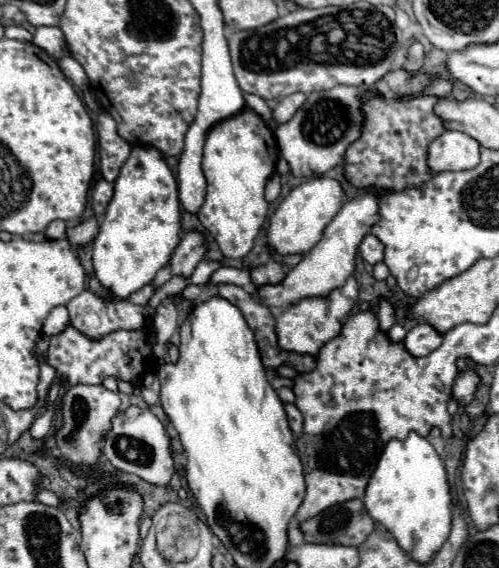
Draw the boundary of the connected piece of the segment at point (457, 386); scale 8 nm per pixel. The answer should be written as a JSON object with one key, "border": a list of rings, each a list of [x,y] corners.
{"border":[[[465,370],[457,376],[455,384],[453,384],[453,398],[461,404],[469,404],[475,396],[475,390],[477,390],[477,384],[479,384],[479,376],[473,372],[473,370]]]}

